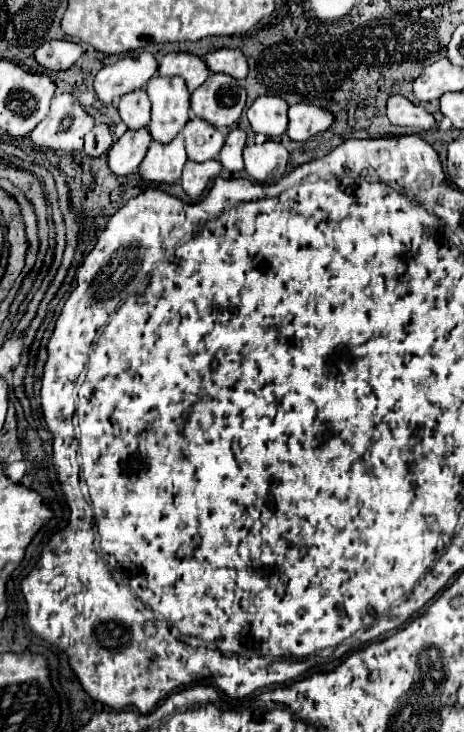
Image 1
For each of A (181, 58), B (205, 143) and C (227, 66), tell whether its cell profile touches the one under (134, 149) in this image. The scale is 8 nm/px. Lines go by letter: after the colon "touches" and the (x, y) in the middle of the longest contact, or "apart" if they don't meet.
A: apart
B: apart
C: apart

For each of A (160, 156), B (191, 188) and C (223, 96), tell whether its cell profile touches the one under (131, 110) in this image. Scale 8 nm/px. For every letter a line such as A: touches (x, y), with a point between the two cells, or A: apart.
A: apart
B: apart
C: apart

